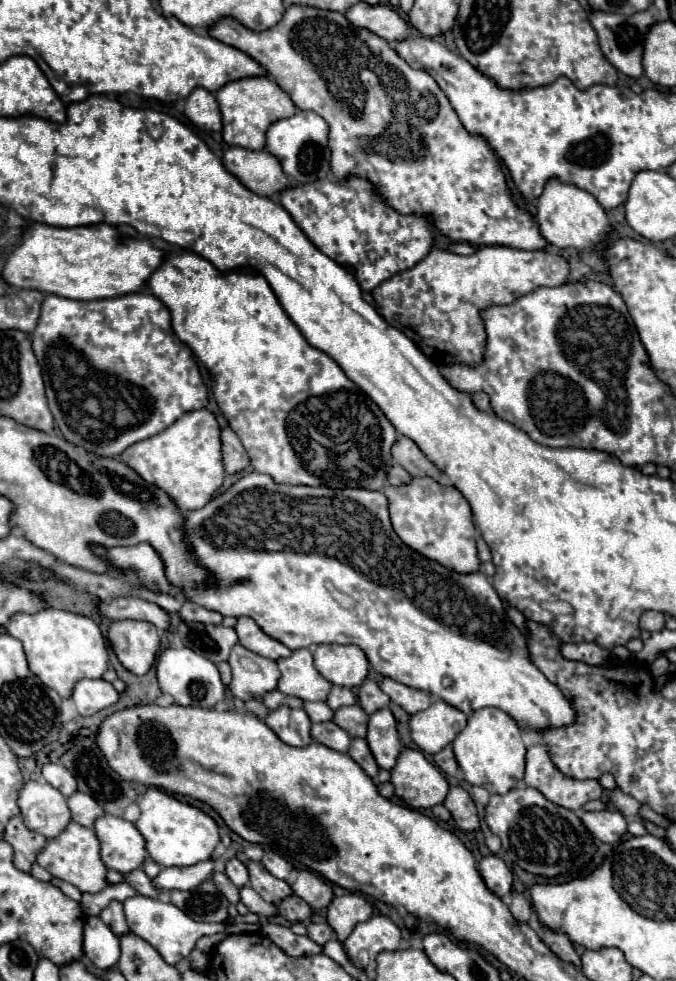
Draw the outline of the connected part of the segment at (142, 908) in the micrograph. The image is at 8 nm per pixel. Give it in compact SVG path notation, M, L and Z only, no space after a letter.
M132 896L124 902L124 914L126 914L126 922L130 926L130 932L142 940L146 940L162 958L166 964L180 964L184 962L190 952L194 950L196 942L202 936L212 936L218 932L226 932L226 934L242 934L242 932L256 932L260 930L258 924L204 924L204 922L196 922L192 918L188 918L180 908L176 908L174 904L164 904L160 900L154 898L146 898L146 896Z

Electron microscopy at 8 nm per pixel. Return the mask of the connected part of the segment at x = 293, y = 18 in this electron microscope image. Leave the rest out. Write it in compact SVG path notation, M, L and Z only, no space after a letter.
M290 6L286 8L282 20L268 28L268 30L262 30L262 32L254 32L246 26L242 26L240 22L236 22L234 18L218 18L210 28L208 28L208 34L228 46L234 46L242 52L246 52L248 56L252 56L256 62L262 64L262 68L266 68L268 76L282 88L290 94L292 102L300 108L300 110L312 110L316 114L320 114L328 126L330 126L330 150L332 150L332 172L338 180L342 178L348 178L348 176L362 176L366 180L370 180L380 196L386 200L386 204L390 204L394 210L398 210L400 214L428 214L432 220L434 220L434 228L438 232L442 232L444 236L448 236L450 240L454 242L468 242L476 248L480 246L490 246L490 244L500 244L500 246L514 246L514 248L522 248L522 250L544 250L548 246L548 242L544 240L544 236L540 234L540 228L536 224L536 220L532 218L532 214L524 208L520 208L510 190L508 190L508 182L506 182L506 174L498 162L498 156L494 154L494 150L488 146L486 138L478 136L478 134L470 134L460 118L456 116L454 108L450 106L448 98L444 96L444 92L440 90L440 86L436 84L436 80L424 72L424 70L414 70L410 68L390 46L386 40L382 40L380 36L372 34L370 30L364 30L364 28L356 28L352 26L344 14L340 12L332 12L332 10L320 10L320 8L310 8L310 6Z

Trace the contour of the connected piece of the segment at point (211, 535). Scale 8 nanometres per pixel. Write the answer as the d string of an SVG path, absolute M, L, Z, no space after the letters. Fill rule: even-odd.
M250 472L246 476L242 476L234 486L230 486L224 494L212 498L204 508L200 510L192 510L192 512L184 512L184 540L190 544L192 556L196 558L196 562L206 568L210 572L210 582L212 584L204 584L192 590L184 590L184 588L176 588L168 582L166 574L164 574L164 564L162 558L158 556L158 552L142 542L136 546L114 546L114 548L106 548L106 546L96 546L90 544L90 550L100 556L102 560L106 560L110 564L112 570L120 570L126 576L130 576L134 582L138 582L140 586L154 590L158 594L168 594L174 598L186 598L192 600L204 608L210 608L214 612L220 612L222 616L250 616L270 638L286 644L290 650L298 650L298 648L308 648L312 644L356 644L364 650L370 666L382 674L382 676L390 676L392 680L398 680L410 688L418 688L424 692L430 692L432 696L446 700L446 704L458 708L460 712L466 712L470 716L470 712L478 710L478 708L486 708L486 706L494 706L500 708L504 712L508 712L522 728L530 730L530 732L544 732L548 728L562 728L562 726L570 726L574 724L576 712L572 706L572 698L564 696L564 692L552 684L540 670L538 666L530 660L530 652L528 652L528 638L512 624L512 620L508 618L504 604L500 600L500 596L496 594L494 586L488 582L488 578L482 572L470 572L470 574L460 574L454 570L444 568L442 564L430 560L428 566L428 558L424 558L422 554L418 554L416 550L412 552L410 546L406 546L400 538L396 544L396 532L390 524L388 518L388 500L382 492L372 492L372 490L362 490L362 488L344 488L344 490L332 490L326 486L290 486L290 484L276 484L270 476L260 474L260 472ZM450 678L450 686L444 686L442 680Z

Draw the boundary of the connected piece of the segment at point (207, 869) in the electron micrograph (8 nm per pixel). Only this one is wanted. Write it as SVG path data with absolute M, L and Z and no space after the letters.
M198 862L188 868L162 868L154 880L154 886L160 890L192 890L202 884L212 874L214 862Z

